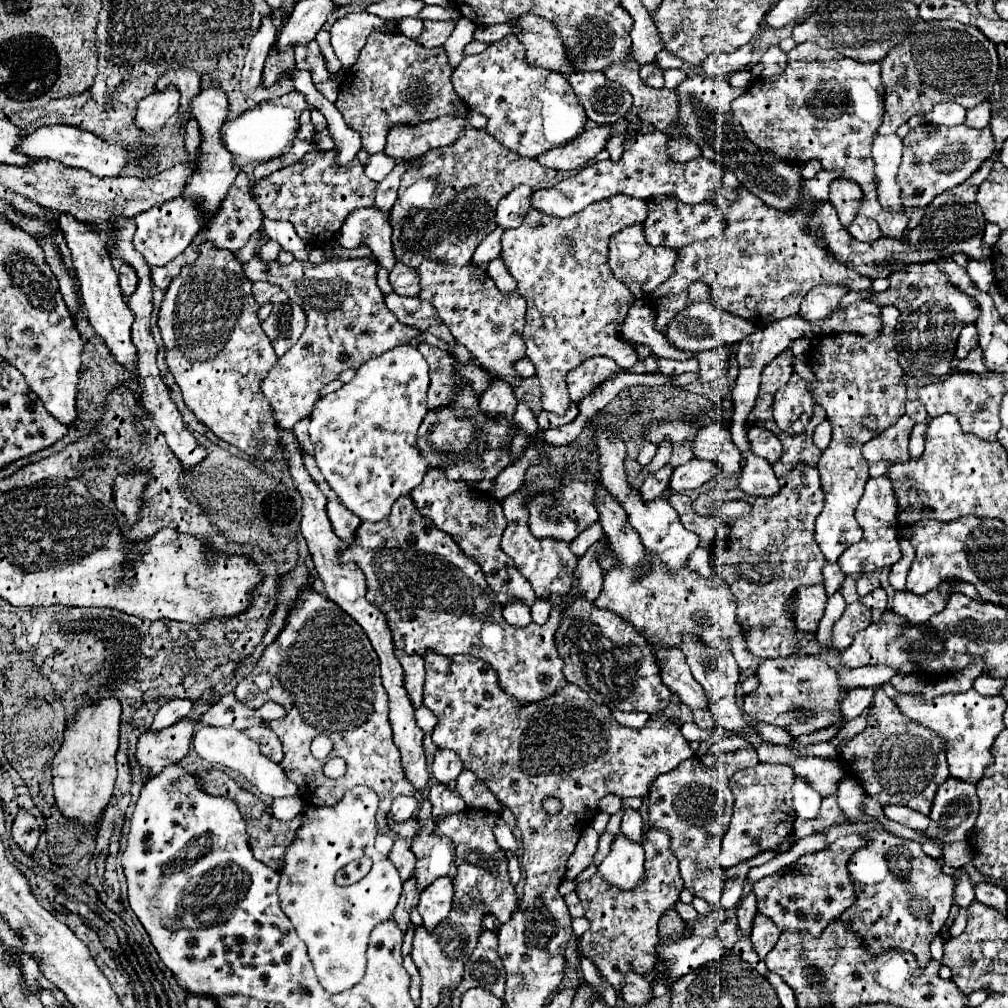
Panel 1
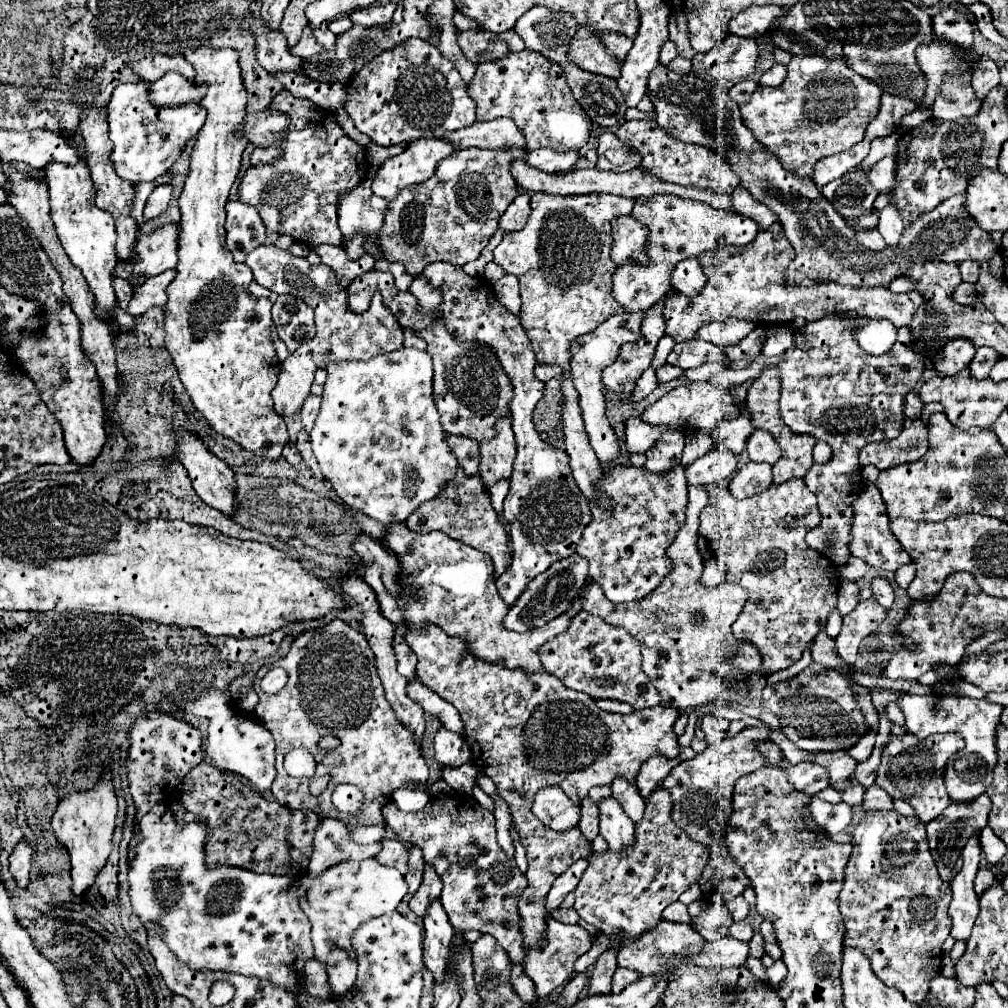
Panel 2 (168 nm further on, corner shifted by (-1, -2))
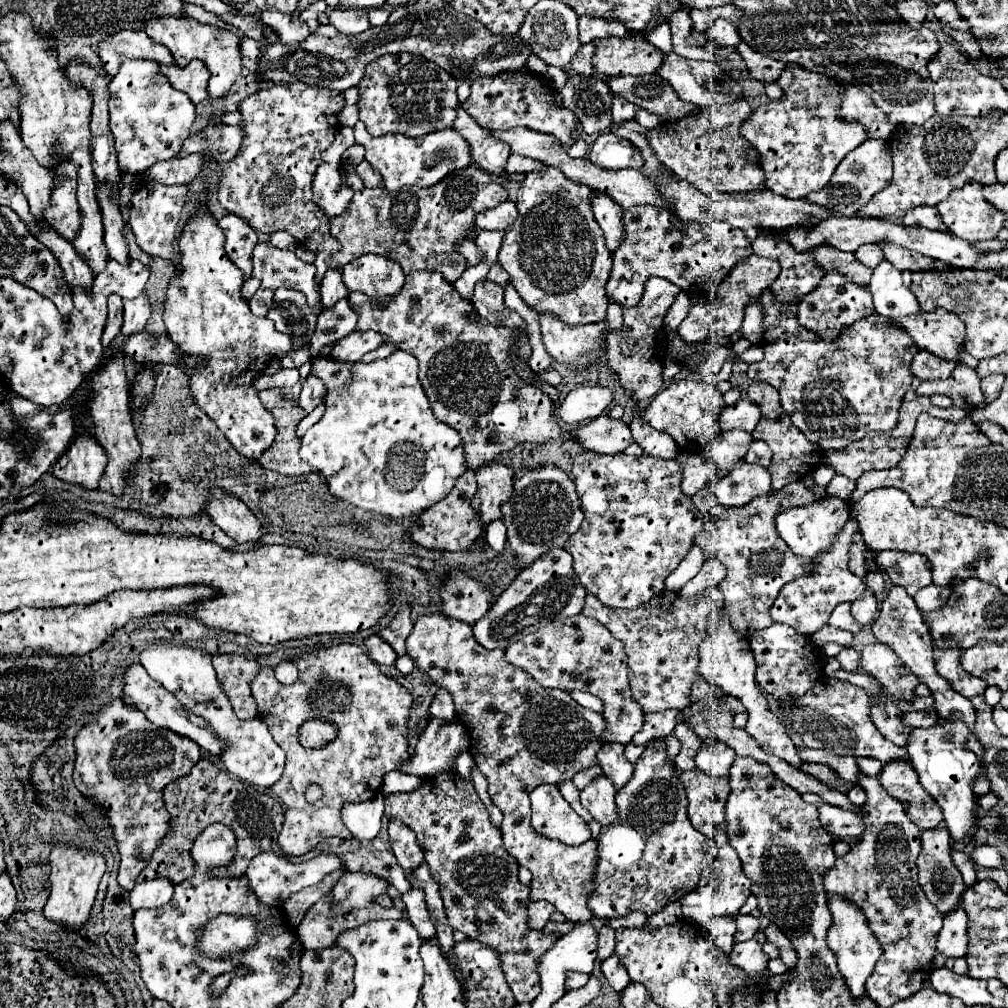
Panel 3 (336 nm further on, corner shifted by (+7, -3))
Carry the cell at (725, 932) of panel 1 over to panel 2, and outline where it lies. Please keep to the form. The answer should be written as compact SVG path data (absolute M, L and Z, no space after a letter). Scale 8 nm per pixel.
M735 922L735 924L731 924L731 928L729 928L729 936L739 938L739 940L743 940L743 942L749 942L751 936L753 936L753 928L751 928L747 922Z

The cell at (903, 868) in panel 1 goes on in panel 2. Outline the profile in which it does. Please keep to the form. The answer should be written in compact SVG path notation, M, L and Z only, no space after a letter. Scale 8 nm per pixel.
M865 812L863 820L859 822L859 826L853 830L853 840L851 840L851 846L853 846L853 852L849 856L849 862L847 862L847 868L845 868L845 884L843 884L843 890L839 894L839 908L841 908L841 916L843 916L843 922L845 922L845 940L843 940L843 946L847 948L857 948L861 952L865 952L865 956L869 956L869 962L871 962L871 968L875 972L875 976L887 984L887 986L893 986L897 990L903 992L903 996L909 1000L909 1002L915 1002L919 1004L927 990L929 990L929 980L941 972L941 946L945 942L945 938L949 936L949 914L947 914L947 908L949 908L949 900L951 900L951 892L949 892L949 884L945 884L939 876L937 876L937 866L935 866L935 860L929 852L929 846L927 846L927 836L925 836L925 824L917 818L905 818L901 816L899 812Z

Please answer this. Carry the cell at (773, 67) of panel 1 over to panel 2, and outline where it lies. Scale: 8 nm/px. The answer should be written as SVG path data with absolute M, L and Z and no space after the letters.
M773 64L773 68L767 70L767 72L761 76L759 84L779 86L779 84L785 80L785 76L787 76L787 66L783 66L783 64Z

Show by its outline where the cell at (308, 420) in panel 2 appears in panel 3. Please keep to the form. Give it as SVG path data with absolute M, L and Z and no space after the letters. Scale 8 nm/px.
M309 373L309 377L303 381L303 389L299 395L299 405L311 413L325 397L325 385L321 385L321 381L317 381L317 377L313 377L313 373Z

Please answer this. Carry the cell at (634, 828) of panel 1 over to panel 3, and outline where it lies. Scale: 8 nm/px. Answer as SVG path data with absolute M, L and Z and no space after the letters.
M605 743L597 753L597 761L599 761L603 773L615 783L617 791L633 775L633 765L625 759L623 751L625 751L625 745L621 745L621 743Z

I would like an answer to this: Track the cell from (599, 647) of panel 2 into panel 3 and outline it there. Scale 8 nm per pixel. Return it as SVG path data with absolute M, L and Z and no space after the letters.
M585 615L551 621L533 635L515 641L507 647L507 661L517 669L529 673L541 687L557 687L563 691L589 691L603 701L603 719L607 723L601 735L607 743L631 743L631 737L643 725L643 711L631 697L627 655L621 641L617 641L599 621Z

